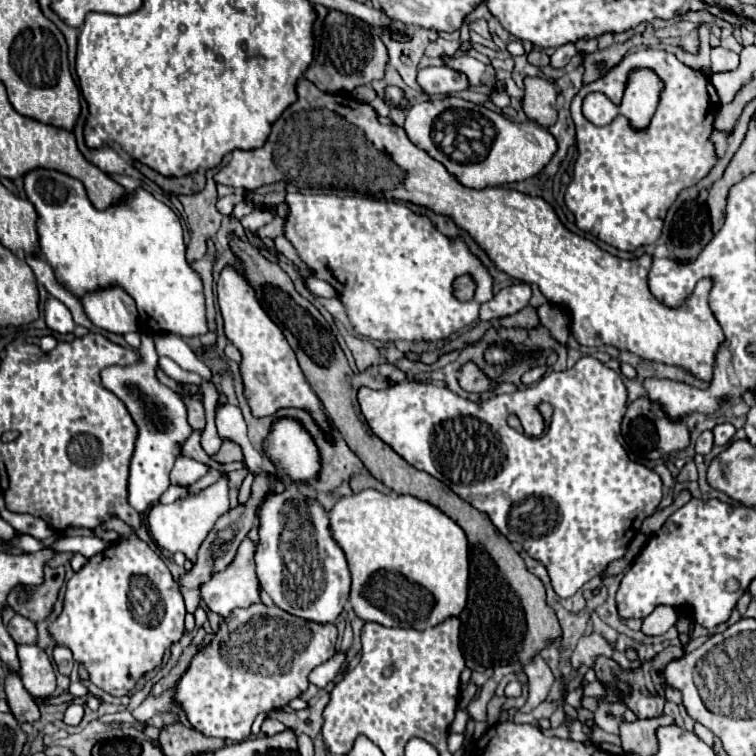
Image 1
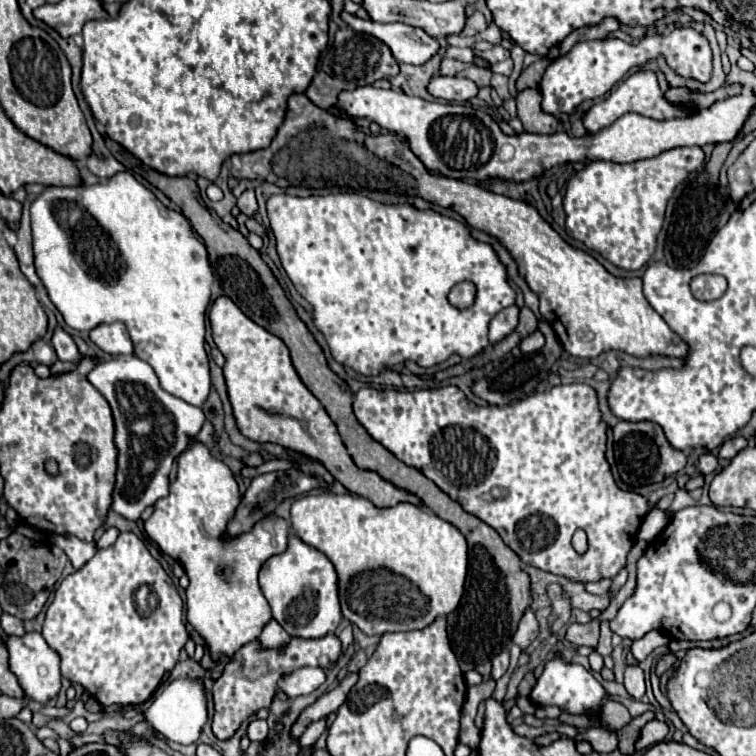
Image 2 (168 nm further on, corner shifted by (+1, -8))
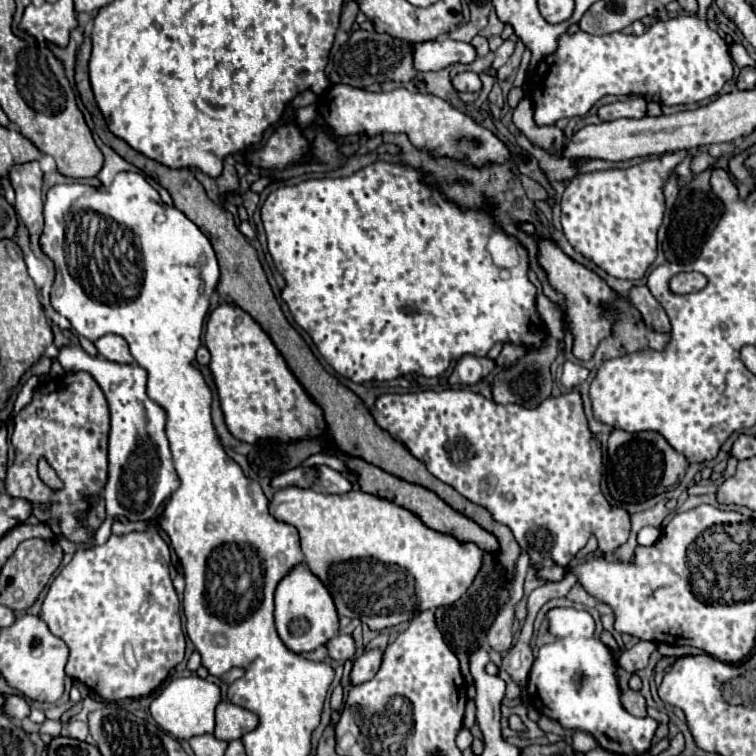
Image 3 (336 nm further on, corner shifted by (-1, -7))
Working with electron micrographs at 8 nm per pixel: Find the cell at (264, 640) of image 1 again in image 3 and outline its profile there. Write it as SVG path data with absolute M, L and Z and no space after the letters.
M342 633L336 635L336 637L332 637L326 643L326 647L328 647L328 657L330 659L340 659L340 661L352 659L354 657L354 651L356 651L352 635L342 635Z

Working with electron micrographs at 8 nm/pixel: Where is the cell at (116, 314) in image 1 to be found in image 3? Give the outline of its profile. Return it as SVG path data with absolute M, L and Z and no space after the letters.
M114 333L100 337L98 341L94 341L100 357L108 359L108 361L116 361L116 363L132 363L132 355L128 353L128 343L124 341L124 337L116 337Z

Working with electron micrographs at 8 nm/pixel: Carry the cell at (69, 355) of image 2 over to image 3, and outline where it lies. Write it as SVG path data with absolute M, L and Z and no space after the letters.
M64 345L58 353L58 363L66 371L86 371L90 373L100 389L104 391L110 405L110 449L108 449L108 481L104 487L106 513L110 519L124 515L130 521L154 519L162 503L178 489L180 481L176 477L170 445L166 437L166 413L152 401L146 393L148 373L140 365L116 365L114 361L104 361L100 357L88 355L80 345Z

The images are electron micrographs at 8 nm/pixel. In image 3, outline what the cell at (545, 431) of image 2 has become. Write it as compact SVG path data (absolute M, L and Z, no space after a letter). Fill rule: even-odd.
M444 389L444 391L420 391L420 393L404 393L404 395L398 395L398 393L384 393L380 397L376 397L376 403L372 407L372 417L374 421L384 429L388 431L396 441L400 441L402 445L406 445L406 449L426 465L426 469L438 477L442 483L454 487L460 495L464 495L466 499L470 499L472 503L478 503L482 507L486 507L490 511L490 515L512 529L514 533L514 539L518 541L520 549L526 551L530 555L530 563L536 565L536 563L544 563L544 561L552 561L560 567L568 567L568 563L576 557L576 553L586 545L590 533L594 531L596 539L598 539L598 549L604 551L604 555L616 551L618 547L622 547L628 537L630 537L630 529L632 529L632 519L630 519L630 513L622 507L612 507L602 489L600 489L600 479L602 479L602 473L600 473L600 467L602 467L602 447L598 447L598 441L594 439L594 433L590 431L588 427L588 419L584 415L584 405L582 405L582 395L572 389L568 393L562 393L558 397L548 397L544 399L536 409L524 409L520 405L498 405L494 401L488 401L484 399L482 395L478 393L472 393L470 389ZM584 423L584 431L576 431L578 425ZM540 453L546 453L546 455L540 455Z

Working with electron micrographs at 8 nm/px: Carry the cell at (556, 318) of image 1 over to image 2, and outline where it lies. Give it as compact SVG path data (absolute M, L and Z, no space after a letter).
M536 330L534 334L530 334L530 336L526 336L524 340L520 340L520 350L522 352L526 352L526 354L530 354L530 352L534 352L534 350L540 350L542 346L544 346L544 336L542 336L542 332L540 330Z

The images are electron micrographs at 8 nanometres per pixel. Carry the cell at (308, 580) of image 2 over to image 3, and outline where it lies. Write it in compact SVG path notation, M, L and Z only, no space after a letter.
M306 563L296 565L296 569L292 569L292 573L284 577L284 581L280 581L280 585L276 587L274 605L276 605L274 617L276 617L278 635L286 643L286 647L294 653L312 651L338 634L338 613L334 601L328 589L320 585L320 579L308 573Z

